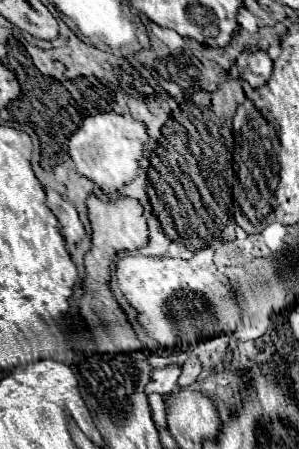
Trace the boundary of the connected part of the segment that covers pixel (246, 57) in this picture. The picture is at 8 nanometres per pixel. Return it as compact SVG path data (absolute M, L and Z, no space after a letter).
M257 49L257 51L243 51L237 59L239 75L245 79L251 87L261 87L269 79L273 71L273 61L267 53L267 49Z

